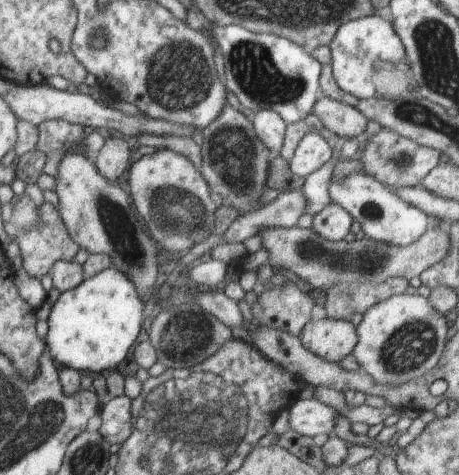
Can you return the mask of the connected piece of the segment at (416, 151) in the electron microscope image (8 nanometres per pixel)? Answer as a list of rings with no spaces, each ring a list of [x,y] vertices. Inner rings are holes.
[[[384,128],[370,137],[365,151],[359,152],[364,163],[363,172],[391,188],[422,187],[421,180],[438,164],[439,153],[439,150],[422,147],[416,141]]]

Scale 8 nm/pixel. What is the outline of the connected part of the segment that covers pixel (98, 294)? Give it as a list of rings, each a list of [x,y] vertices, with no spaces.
[[[112,264],[84,279],[76,288],[60,293],[47,318],[48,332],[44,341],[59,367],[84,372],[116,370],[142,330],[144,304],[126,273]]]

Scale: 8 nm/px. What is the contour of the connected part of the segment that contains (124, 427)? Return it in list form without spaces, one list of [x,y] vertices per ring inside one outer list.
[[[122,395],[112,398],[108,404],[100,408],[102,424],[98,431],[111,445],[121,445],[130,438],[133,431],[132,401],[126,395]]]

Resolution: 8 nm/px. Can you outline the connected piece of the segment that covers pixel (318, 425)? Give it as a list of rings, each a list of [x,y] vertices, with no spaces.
[[[299,398],[290,408],[289,423],[292,430],[302,436],[318,436],[318,434],[334,433],[334,420],[338,412],[318,399]]]

